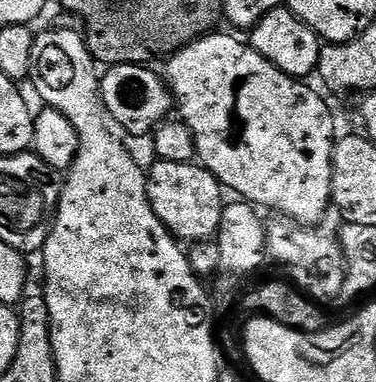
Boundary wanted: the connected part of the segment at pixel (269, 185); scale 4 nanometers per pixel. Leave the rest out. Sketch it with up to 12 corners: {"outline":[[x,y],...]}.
{"outline":[[250,42],[166,60],[198,162],[295,225],[331,201],[331,111]]}

